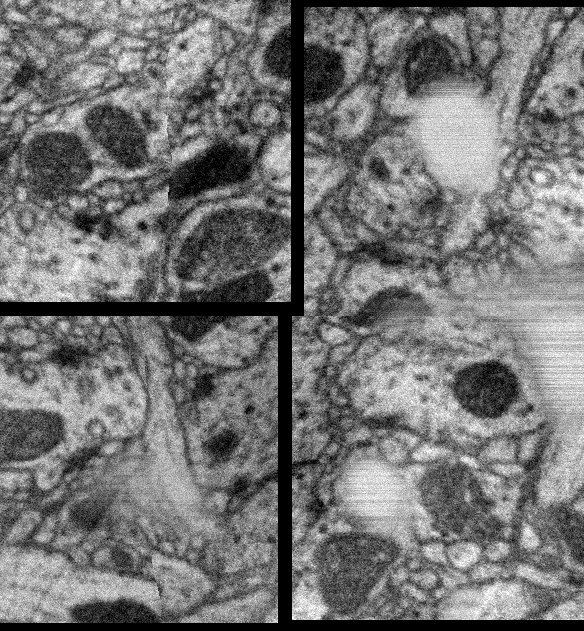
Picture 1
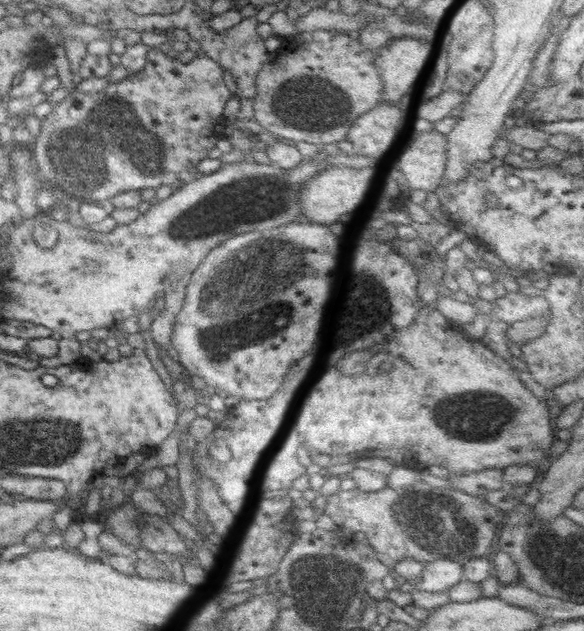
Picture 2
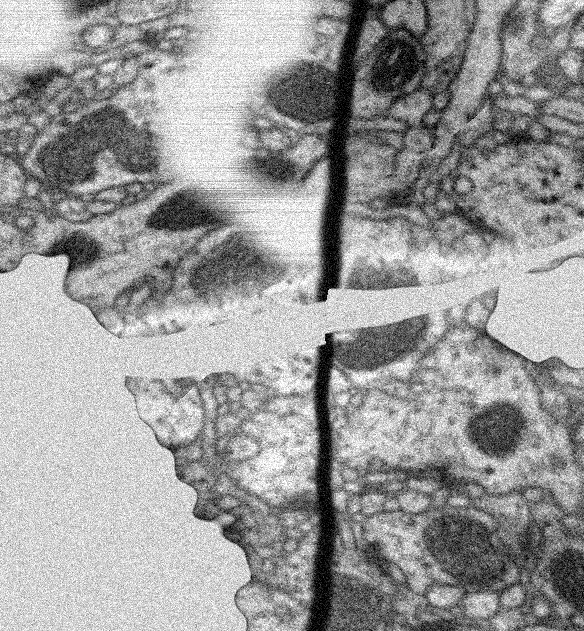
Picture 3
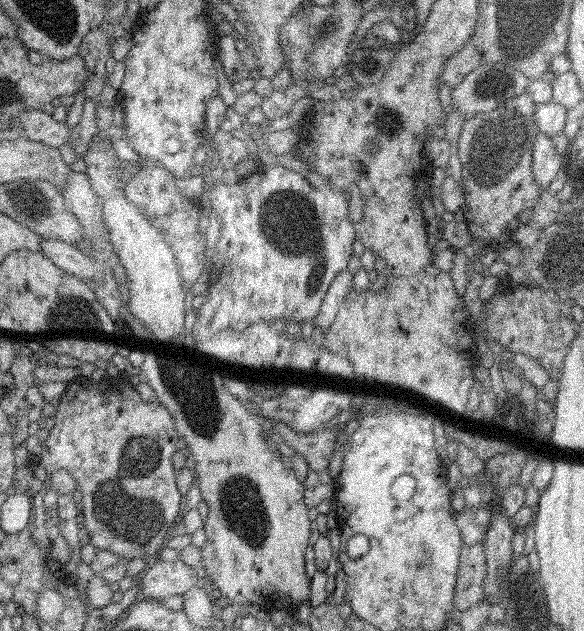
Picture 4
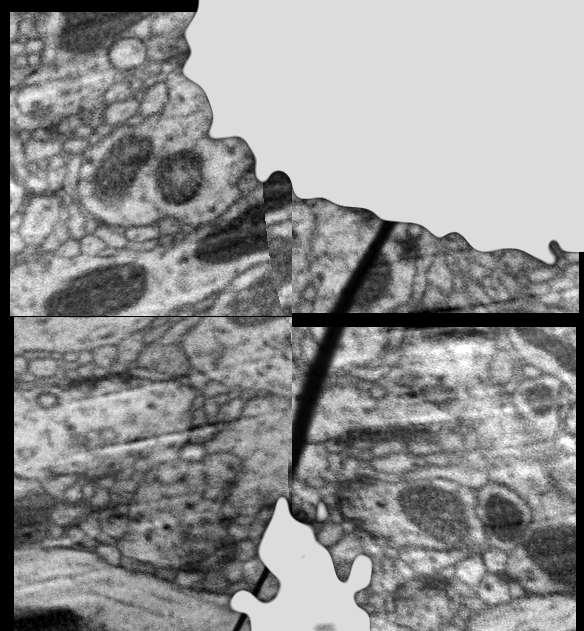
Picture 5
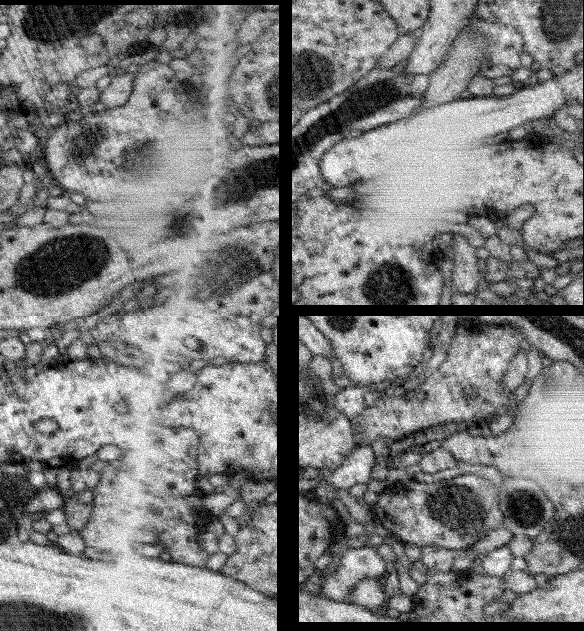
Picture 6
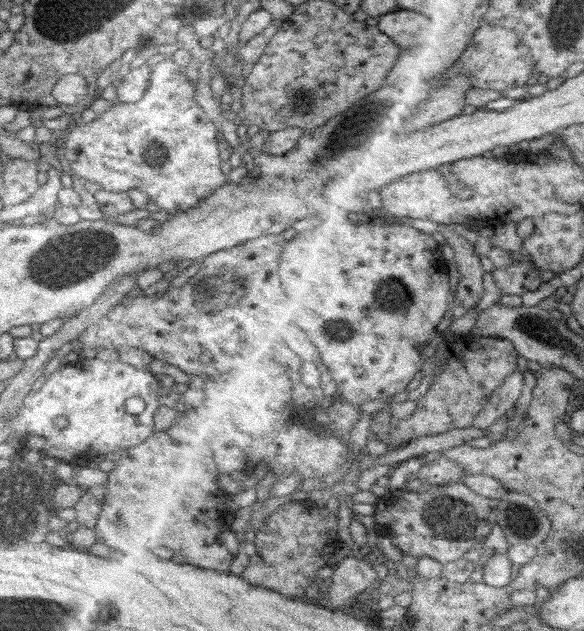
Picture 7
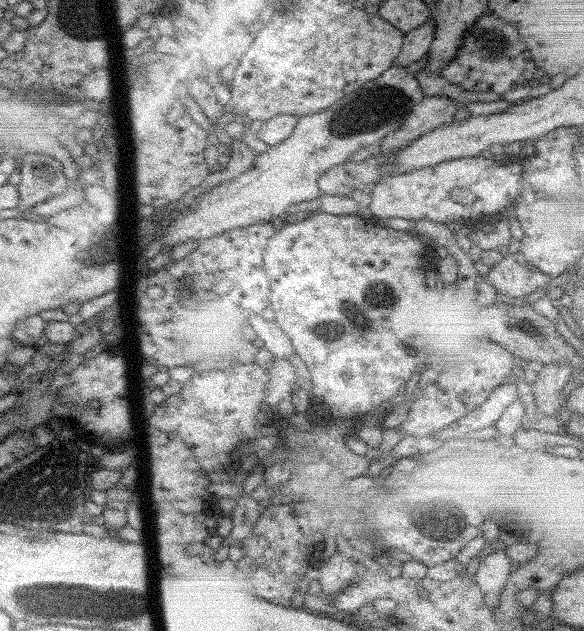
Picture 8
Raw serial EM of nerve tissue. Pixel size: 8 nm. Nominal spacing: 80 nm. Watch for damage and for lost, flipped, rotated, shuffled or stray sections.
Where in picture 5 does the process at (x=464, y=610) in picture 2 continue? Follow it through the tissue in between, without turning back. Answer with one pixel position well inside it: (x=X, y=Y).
(x=546, y=620)

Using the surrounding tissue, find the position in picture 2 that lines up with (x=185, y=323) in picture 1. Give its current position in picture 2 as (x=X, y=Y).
(x=211, y=354)

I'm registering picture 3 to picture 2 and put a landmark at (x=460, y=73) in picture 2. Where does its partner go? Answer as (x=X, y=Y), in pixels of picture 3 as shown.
(x=439, y=62)

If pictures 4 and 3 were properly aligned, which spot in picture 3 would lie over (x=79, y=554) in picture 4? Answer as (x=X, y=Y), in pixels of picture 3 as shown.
(x=51, y=103)

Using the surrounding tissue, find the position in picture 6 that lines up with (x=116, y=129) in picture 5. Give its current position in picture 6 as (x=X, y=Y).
(x=79, y=112)

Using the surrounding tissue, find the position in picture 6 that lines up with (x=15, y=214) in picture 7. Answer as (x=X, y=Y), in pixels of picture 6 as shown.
(x=4, y=221)

